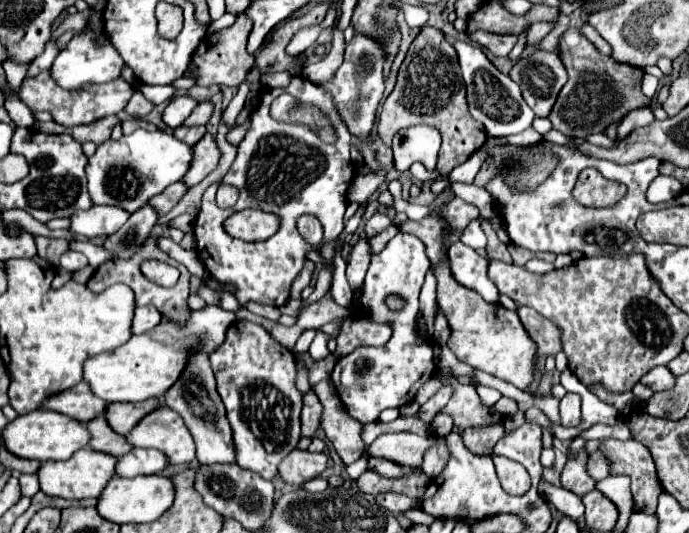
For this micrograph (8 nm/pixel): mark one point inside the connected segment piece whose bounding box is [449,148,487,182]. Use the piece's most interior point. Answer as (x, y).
(465, 172)

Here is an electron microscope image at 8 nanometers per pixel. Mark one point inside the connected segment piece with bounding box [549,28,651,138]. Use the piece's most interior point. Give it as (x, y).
(599, 90)

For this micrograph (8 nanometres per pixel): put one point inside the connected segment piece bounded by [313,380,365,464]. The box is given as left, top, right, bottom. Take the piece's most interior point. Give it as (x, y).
(344, 432)

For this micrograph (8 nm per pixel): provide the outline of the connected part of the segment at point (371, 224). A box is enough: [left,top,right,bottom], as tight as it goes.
[365,214,389,236]

